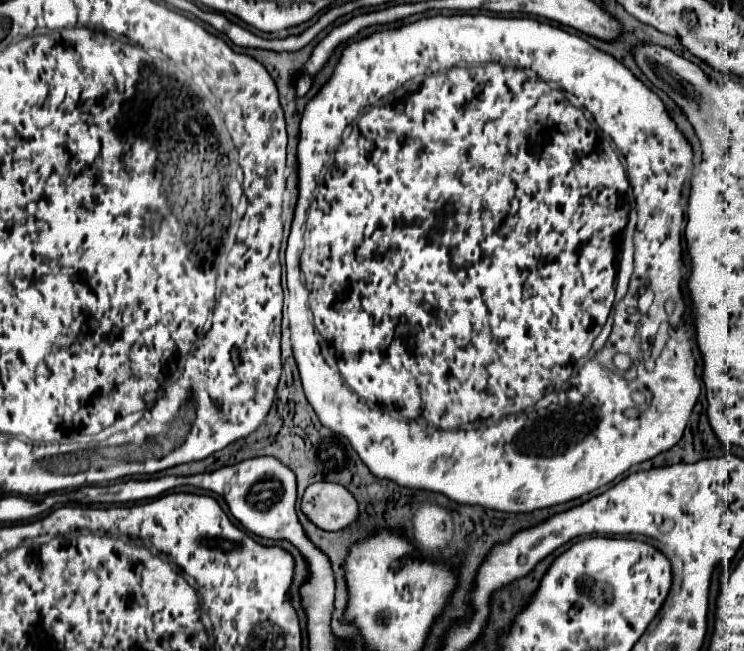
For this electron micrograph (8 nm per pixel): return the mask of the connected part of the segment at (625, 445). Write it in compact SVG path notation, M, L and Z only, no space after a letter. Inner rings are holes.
M464 13L464 15L434 15L434 17L422 17L422 19L414 21L414 23L406 23L406 25L400 25L400 27L382 29L382 31L376 31L376 33L372 33L372 35L368 35L368 37L362 37L360 41L348 43L348 45L342 49L342 55L340 55L340 59L338 59L338 63L336 63L336 67L334 67L334 73L330 75L330 79L326 81L326 85L322 85L320 91L306 103L304 113L302 113L302 121L300 121L300 141L298 141L296 159L298 159L298 201L296 201L296 209L294 209L294 218L285 252L286 278L290 299L288 305L290 341L292 341L294 359L296 359L298 371L300 371L300 379L302 379L302 387L304 387L306 399L308 399L308 403L312 405L312 409L316 411L318 421L320 421L324 427L332 429L334 433L340 433L340 435L348 437L348 441L350 441L350 445L356 449L358 457L364 461L364 465L368 465L368 469L372 469L372 473L374 473L376 477L396 481L398 485L410 487L410 489L428 489L428 491L444 493L448 499L452 499L452 501L456 501L456 503L480 505L480 507L486 507L486 509L508 511L508 513L526 513L526 511L534 511L534 509L552 507L552 505L558 505L558 503L566 503L566 501L578 499L578 497L582 497L582 495L586 495L586 493L592 493L592 491L596 491L598 487L604 487L604 485L612 483L618 475L622 475L624 471L628 471L632 465L642 463L642 461L648 461L648 459L656 457L656 455L662 453L662 451L668 451L670 447L674 447L674 445L682 439L682 433L684 433L686 423L688 423L688 419L690 419L692 407L696 405L698 395L700 395L700 381L698 381L698 375L696 375L696 359L694 359L692 345L690 345L692 333L690 333L690 325L688 325L688 321L686 321L686 317L684 317L684 315L686 315L686 311L684 311L686 305L684 305L684 297L682 297L682 289L680 289L682 277L684 277L682 235L685 228L685 210L684 207L682 207L682 192L684 186L688 184L690 177L692 177L692 169L694 169L694 149L692 149L692 145L688 143L688 139L684 137L684 133L678 129L678 125L674 123L674 119L670 117L670 113L666 111L662 99L660 99L652 89L648 89L640 79L636 79L636 77L632 75L632 71L626 69L626 67L624 67L620 61L616 61L612 55L608 55L608 53L604 53L604 51L592 47L586 39L582 39L582 37L578 37L578 35L574 35L574 33L568 33L568 31L564 31L564 29L560 29L560 27L550 25L550 23L536 21L536 19L532 19L532 17L490 17L490 15L482 15L482 13L480 13L480 15L468 15L468 13ZM592 115L594 115L596 125L598 125L606 135L610 135L612 141L616 141L618 149L620 149L622 155L626 157L626 163L628 163L626 169L624 169L622 163L616 165L618 153L612 149L612 141L608 141L608 137L600 135L600 131L588 121L593 121ZM348 127L350 127L350 131L348 131L348 135L342 139L344 129L348 129ZM329 161L328 181L324 181L324 169L322 169L322 167L328 164ZM630 185L632 185L634 195L636 195L636 207L634 203L631 204L629 219L626 219L626 191L628 191ZM633 255L634 275L632 275ZM658 285L660 285L660 297L662 297L664 301L670 299L670 297L676 299L674 355L668 355L668 369L660 369L660 357L656 359L656 367L654 367L652 375L646 377L646 383L644 383L644 387L642 387L642 391L644 391L644 395L646 395L646 401L644 401L642 405L634 405L634 401L632 401L632 391L634 391L634 389L640 389L640 385L634 387L636 381L618 381L618 369L616 369L616 365L614 365L612 359L614 359L614 355L620 353L620 351L634 353L634 333L636 333L636 327L638 327L638 321L640 321L638 297L640 297L648 287L658 287ZM588 351L590 351L588 357L592 357L592 359L584 365L584 369L580 369L576 375L572 375L572 367L574 367L576 361L580 361ZM548 393L558 393L558 395L546 397Z

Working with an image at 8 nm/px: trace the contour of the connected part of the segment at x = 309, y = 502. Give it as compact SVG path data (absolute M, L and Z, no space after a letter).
M312 483L300 507L324 531L340 531L358 519L358 501L336 483Z

